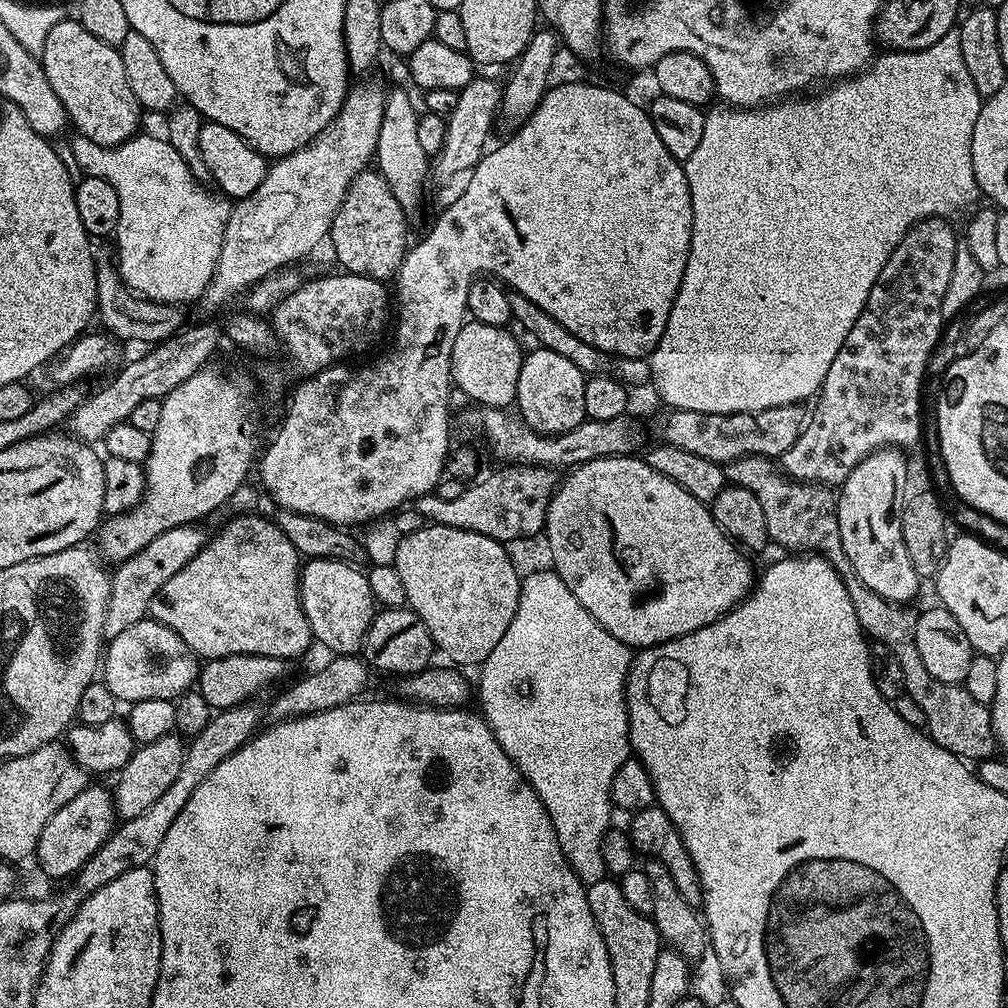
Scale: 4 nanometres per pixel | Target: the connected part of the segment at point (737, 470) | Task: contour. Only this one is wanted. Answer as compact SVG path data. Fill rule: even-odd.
M743 456L741 460L731 460L723 465L723 469L728 484L740 484L750 490L754 498L758 498L762 515L766 517L768 539L773 545L781 544L784 550L792 554L822 556L843 576L850 602L854 602L854 614L858 614L858 622L865 636L875 643L885 644L890 654L898 658L907 699L912 699L917 710L924 715L923 727L932 740L965 762L993 759L997 755L998 745L989 705L977 702L963 684L938 682L938 678L929 674L918 654L918 642L914 642L917 613L911 612L911 607L895 604L874 594L874 590L867 588L852 573L850 558L846 558L846 550L842 550L842 534L838 530L833 489L826 484L806 484L802 480L793 480L784 475L775 459L767 456Z

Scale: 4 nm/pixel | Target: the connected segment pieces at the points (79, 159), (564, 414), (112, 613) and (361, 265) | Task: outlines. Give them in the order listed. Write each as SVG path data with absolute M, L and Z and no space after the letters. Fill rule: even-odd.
M137 134L109 148L102 147L98 142L90 142L90 138L85 136L73 135L71 163L76 163L81 173L106 178L106 182L110 182L110 186L114 186L114 191L118 193L115 263L124 284L136 296L146 300L185 306L191 300L199 301L212 281L218 266L218 254L222 254L222 238L226 234L226 222L232 213L232 204L223 195L194 178L182 154L174 150L167 138L163 135L144 135Z
M539 346L533 349L532 353L529 351L525 355L522 370L518 374L518 390L514 404L515 407L520 407L520 419L544 436L557 436L566 430L574 430L574 426L578 426L586 418L586 375L562 354Z
M196 524L174 526L174 530L158 534L158 538L154 538L150 546L138 550L138 554L119 561L117 568L120 569L112 576L112 593L104 623L105 637L111 638L122 634L126 626L145 619L149 615L156 592L162 590L162 586L166 586L166 582L170 582L170 578L174 578L174 574L182 570L182 566L190 563L204 549L209 539L209 533L204 533Z
M365 170L356 175L354 180L350 182L348 193L344 195L343 202L340 203L340 209L334 218L330 233L332 252L336 255L337 262L344 267L341 269L348 274L373 276L381 282L391 281L397 270L400 269L404 253L410 244L410 240L404 237L408 232L408 224L404 219L406 219L406 213L378 171Z

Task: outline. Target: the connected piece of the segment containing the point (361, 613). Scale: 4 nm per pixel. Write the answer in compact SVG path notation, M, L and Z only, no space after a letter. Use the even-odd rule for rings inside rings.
M330 557L309 559L300 570L300 601L302 610L310 622L315 643L325 644L329 653L345 651L340 641L340 623L348 624L348 636L359 641L372 621L376 599L370 594L367 575L356 569L355 563L347 560L332 560Z

